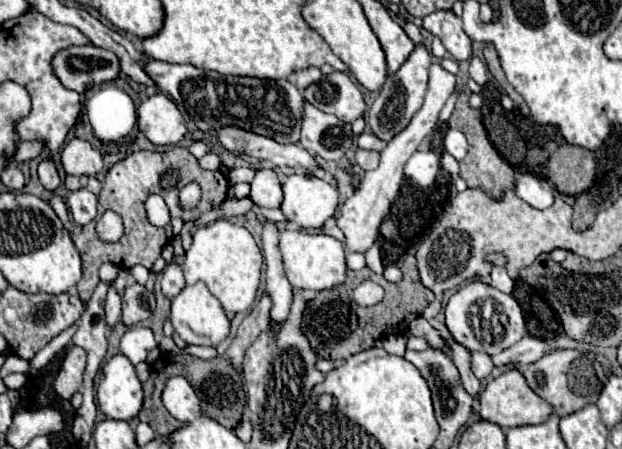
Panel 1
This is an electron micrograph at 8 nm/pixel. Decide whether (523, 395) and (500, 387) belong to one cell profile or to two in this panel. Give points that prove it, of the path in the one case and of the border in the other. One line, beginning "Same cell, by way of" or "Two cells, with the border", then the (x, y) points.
Same cell, by way of (502, 383)

